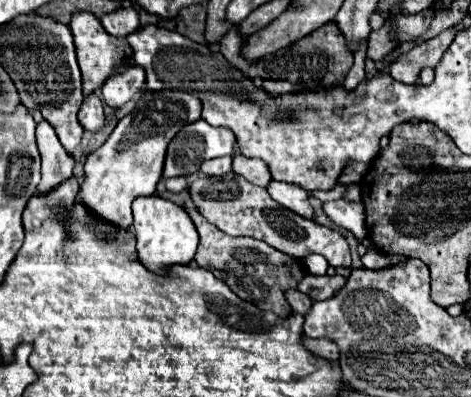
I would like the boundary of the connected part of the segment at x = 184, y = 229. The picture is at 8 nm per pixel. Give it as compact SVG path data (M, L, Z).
M149 195L133 201L133 219L137 235L137 253L147 269L161 273L161 269L167 265L173 263L187 265L193 259L199 245L199 235L183 207L177 207L173 201L163 199L159 195Z

